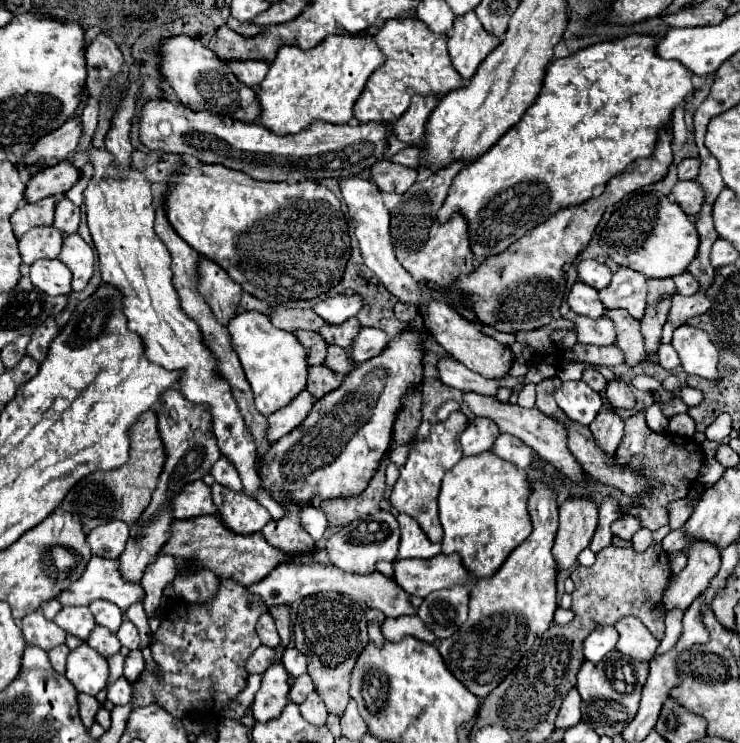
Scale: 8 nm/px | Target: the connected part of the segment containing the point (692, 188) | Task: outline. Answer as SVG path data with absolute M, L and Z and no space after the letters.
M685 180L675 184L673 198L689 216L695 216L697 212L701 212L701 206L705 202L705 192L697 180Z

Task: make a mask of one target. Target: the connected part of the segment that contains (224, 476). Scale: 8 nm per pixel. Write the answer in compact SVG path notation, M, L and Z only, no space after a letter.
M221 456L221 458L213 464L211 474L213 474L215 482L219 482L219 484L235 490L235 492L243 488L243 486L241 486L241 478L239 478L239 474L237 474L237 470L235 470L235 466L233 466L233 462L231 462L229 458L223 458L223 456Z

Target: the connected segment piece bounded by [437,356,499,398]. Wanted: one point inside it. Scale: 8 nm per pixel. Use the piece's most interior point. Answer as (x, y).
(453, 373)

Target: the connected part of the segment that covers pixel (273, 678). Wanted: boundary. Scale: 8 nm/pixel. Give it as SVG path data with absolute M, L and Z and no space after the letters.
M277 662L269 666L269 670L265 670L261 688L255 694L255 704L251 706L251 710L255 720L269 722L281 714L287 702L289 702L289 674Z

